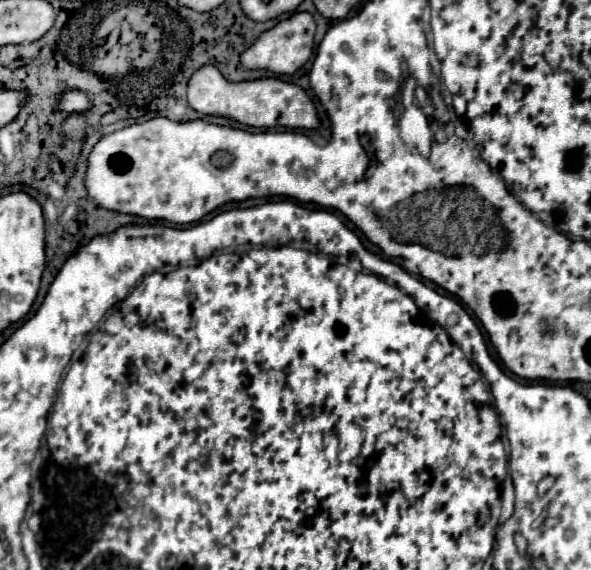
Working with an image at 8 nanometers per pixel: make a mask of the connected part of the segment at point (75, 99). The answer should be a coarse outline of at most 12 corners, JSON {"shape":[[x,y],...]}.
{"shape":[[78,89],[60,93],[56,107],[68,115],[92,109],[92,97]]}

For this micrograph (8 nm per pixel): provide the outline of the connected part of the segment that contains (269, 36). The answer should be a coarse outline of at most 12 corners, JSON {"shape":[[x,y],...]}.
{"shape":[[294,13],[242,55],[244,69],[296,73],[312,55],[316,23]]}

